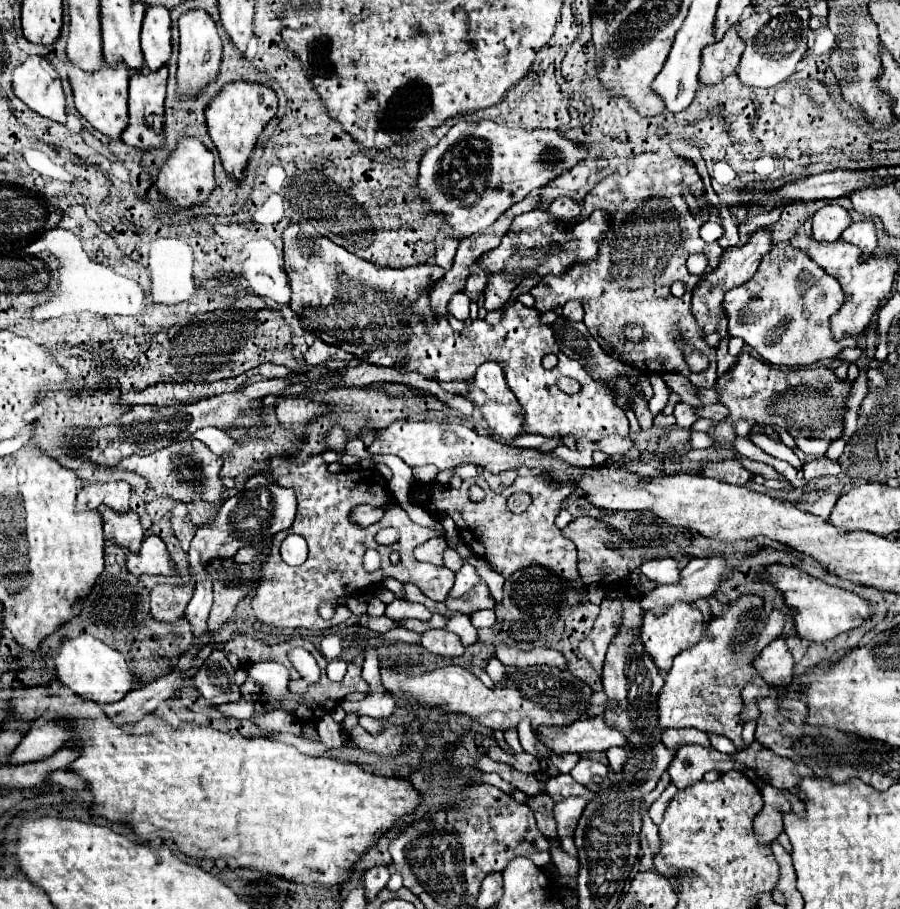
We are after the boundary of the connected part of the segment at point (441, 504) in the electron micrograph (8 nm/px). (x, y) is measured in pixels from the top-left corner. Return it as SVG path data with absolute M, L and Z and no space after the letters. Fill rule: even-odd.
M477 475L475 479L465 479L459 489L453 489L451 485L441 485L435 481L431 481L428 485L413 481L413 485L417 485L415 491L411 491L413 504L424 509L435 510L433 517L437 517L437 509L438 516L448 515L451 517L456 527L461 529L461 536L464 537L463 543L475 555L483 557L505 579L509 579L511 573L515 573L519 569L531 567L531 563L533 563L533 565L541 565L541 567L549 569L551 573L559 575L569 585L577 583L579 573L577 573L575 543L569 541L567 537L563 537L563 533L555 527L555 517L561 511L563 499L567 499L567 495L573 493L571 485L555 487L555 485L551 485L551 481L543 481L543 477L539 477L539 475L521 475L503 493L493 493L481 475ZM471 483L485 489L485 493L487 493L485 501L473 503L469 499L467 491L469 491ZM517 491L525 491L533 497L531 507L521 515L511 513L507 507L507 499Z

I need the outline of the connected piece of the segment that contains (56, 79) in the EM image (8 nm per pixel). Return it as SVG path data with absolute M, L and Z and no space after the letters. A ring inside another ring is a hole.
M29 57L13 71L15 95L35 113L65 123L65 93L61 77L45 57Z

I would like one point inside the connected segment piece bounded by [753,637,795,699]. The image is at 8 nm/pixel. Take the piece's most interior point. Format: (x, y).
(775, 664)

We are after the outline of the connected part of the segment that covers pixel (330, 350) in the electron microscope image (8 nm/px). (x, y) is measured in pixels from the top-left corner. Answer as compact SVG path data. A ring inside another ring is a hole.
M315 339L315 341L313 341L313 345L305 351L303 359L305 359L305 363L307 363L307 365L315 367L315 365L323 365L323 363L325 363L325 361L329 361L329 359L349 361L349 359L353 359L353 355L349 355L349 353L341 351L341 349L339 349L339 347L335 347L335 345L327 345L327 343L323 343L323 341Z

